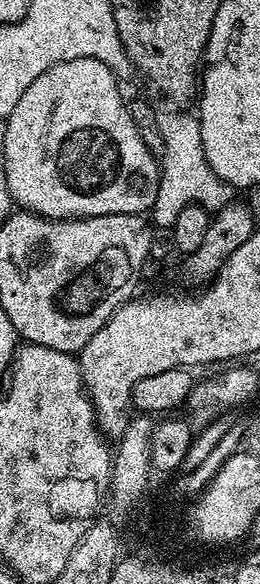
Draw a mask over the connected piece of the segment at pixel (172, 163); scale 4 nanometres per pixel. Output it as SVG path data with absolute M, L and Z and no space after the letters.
M171 105L160 106L156 110L157 125L161 129L163 149L159 165L159 184L157 197L153 201L150 214L173 217L181 213L190 203L203 207L208 213L220 211L224 203L232 202L233 188L213 173L209 161L205 161L205 149L201 145L201 129L199 120L194 114L183 115L182 110Z

